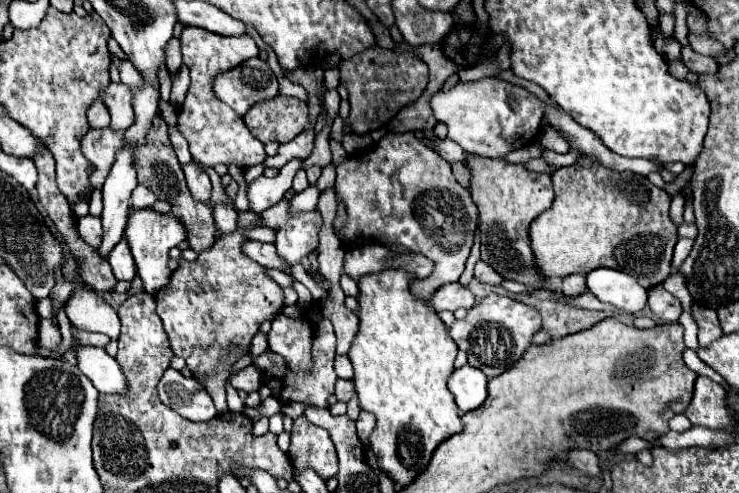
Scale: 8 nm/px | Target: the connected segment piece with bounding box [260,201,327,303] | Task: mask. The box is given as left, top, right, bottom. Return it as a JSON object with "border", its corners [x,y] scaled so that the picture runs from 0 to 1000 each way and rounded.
{"border":[[[379,408],[371,420],[365,420],[363,428],[352,432],[352,444],[357,444],[357,452],[368,465],[376,460],[376,517],[384,521],[392,538],[395,538],[395,560],[421,592],[424,606],[429,613],[438,615],[442,594],[434,586],[430,576],[421,564],[409,538],[409,521],[428,509],[430,501],[430,469],[436,460],[436,440],[430,428],[417,428],[417,432],[406,432],[406,436],[392,436],[390,428],[390,408]]]}

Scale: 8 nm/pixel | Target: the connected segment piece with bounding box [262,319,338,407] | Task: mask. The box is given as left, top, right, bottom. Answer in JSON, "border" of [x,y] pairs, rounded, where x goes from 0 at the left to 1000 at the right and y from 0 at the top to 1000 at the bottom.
{"border":[[[436,647],[428,659],[425,675],[425,696],[422,696],[422,744],[419,753],[406,753],[398,757],[390,740],[387,744],[373,744],[373,753],[355,753],[357,761],[357,781],[368,789],[368,805],[376,817],[411,817],[411,822],[425,822],[425,826],[444,826],[444,805],[452,797],[452,777],[455,777],[455,757],[452,757],[452,716],[455,712],[455,684],[449,655],[444,647]]]}

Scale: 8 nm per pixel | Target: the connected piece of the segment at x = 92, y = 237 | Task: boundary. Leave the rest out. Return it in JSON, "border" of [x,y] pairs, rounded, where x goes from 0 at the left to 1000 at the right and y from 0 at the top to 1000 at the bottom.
{"border":[[[116,436],[116,440],[108,440],[106,444],[106,473],[108,481],[127,505],[135,501],[135,489],[138,489],[138,452],[135,452],[135,440],[127,440],[127,436]]]}

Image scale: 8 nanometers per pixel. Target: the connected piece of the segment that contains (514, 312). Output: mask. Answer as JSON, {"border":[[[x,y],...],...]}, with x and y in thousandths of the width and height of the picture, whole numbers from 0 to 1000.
{"border":[[[663,594],[658,606],[647,611],[644,623],[633,631],[631,647],[614,651],[614,659],[606,667],[620,708],[625,708],[633,720],[633,736],[650,748],[660,769],[693,744],[717,704],[720,684],[728,671],[731,671],[731,635],[723,623],[674,594]]]}

